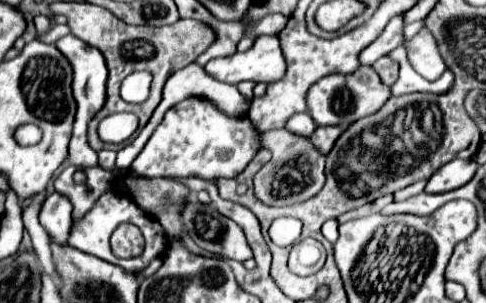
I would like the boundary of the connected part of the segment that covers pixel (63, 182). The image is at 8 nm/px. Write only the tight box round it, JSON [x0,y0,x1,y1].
[53,165,115,219]

